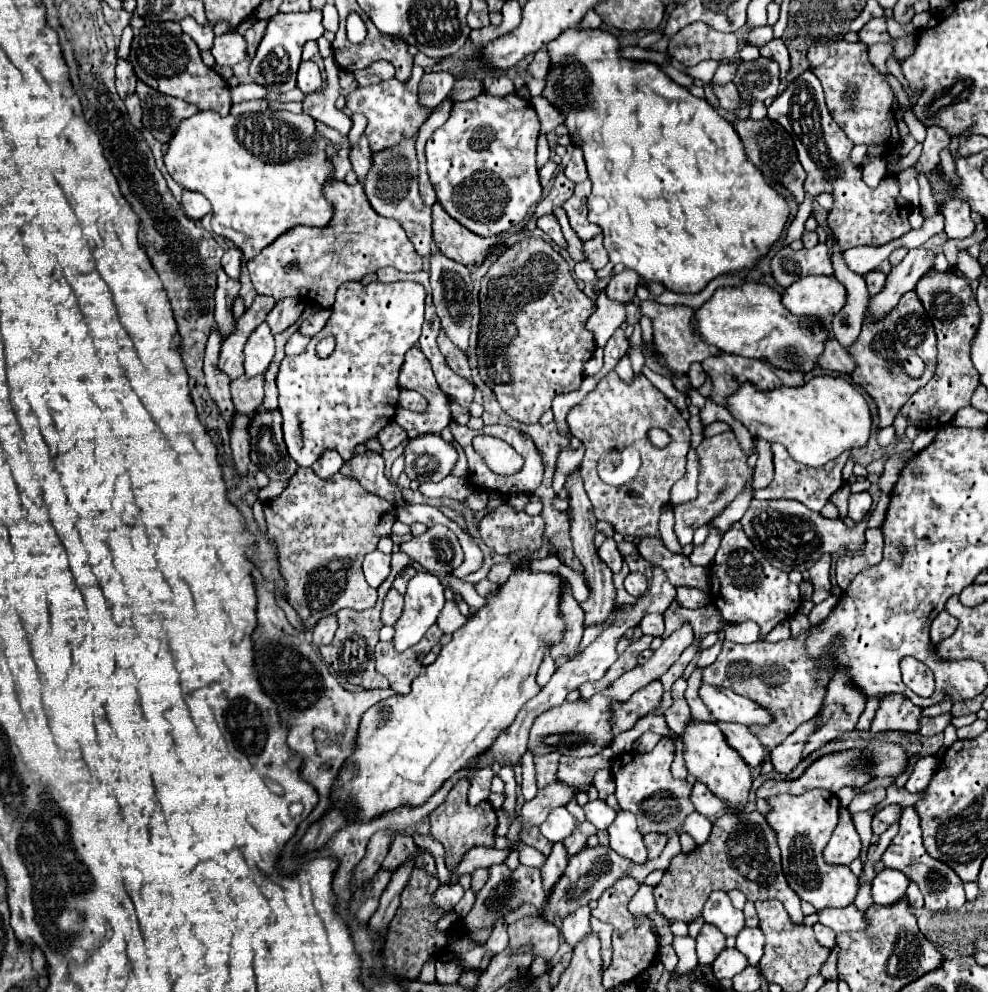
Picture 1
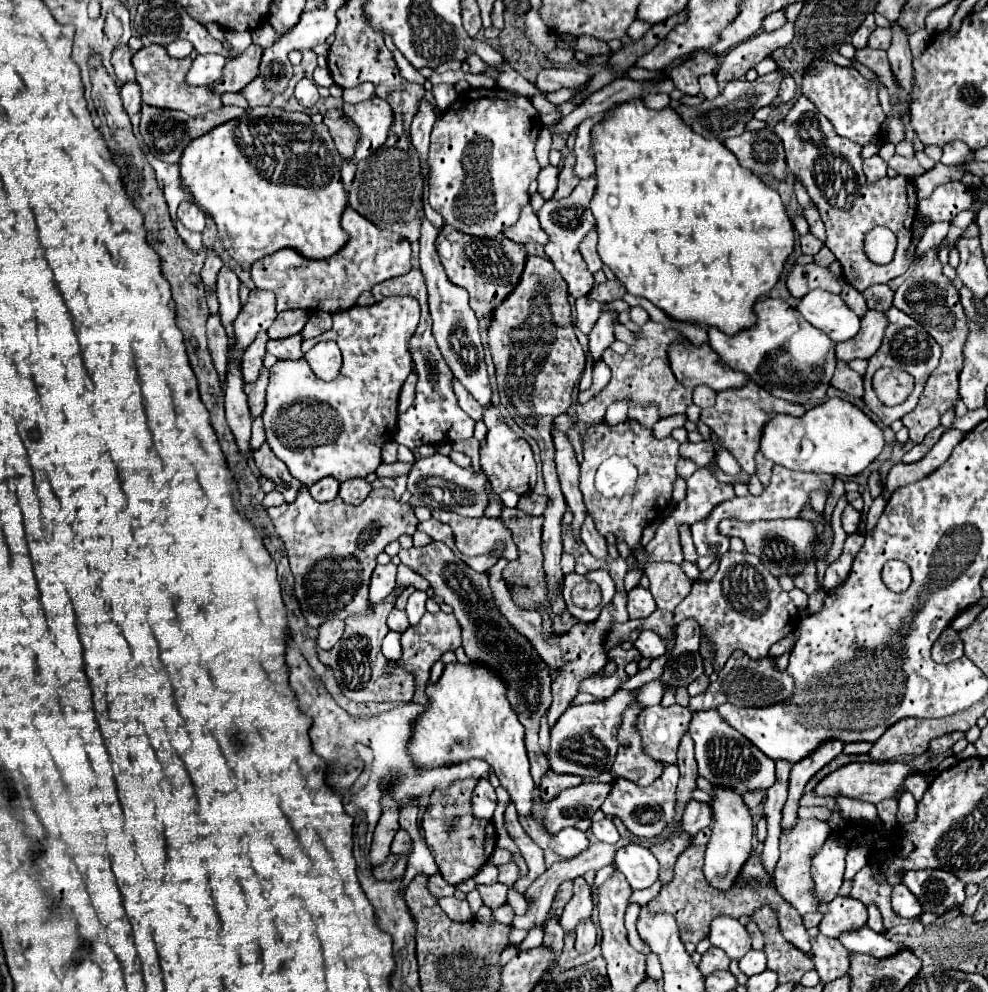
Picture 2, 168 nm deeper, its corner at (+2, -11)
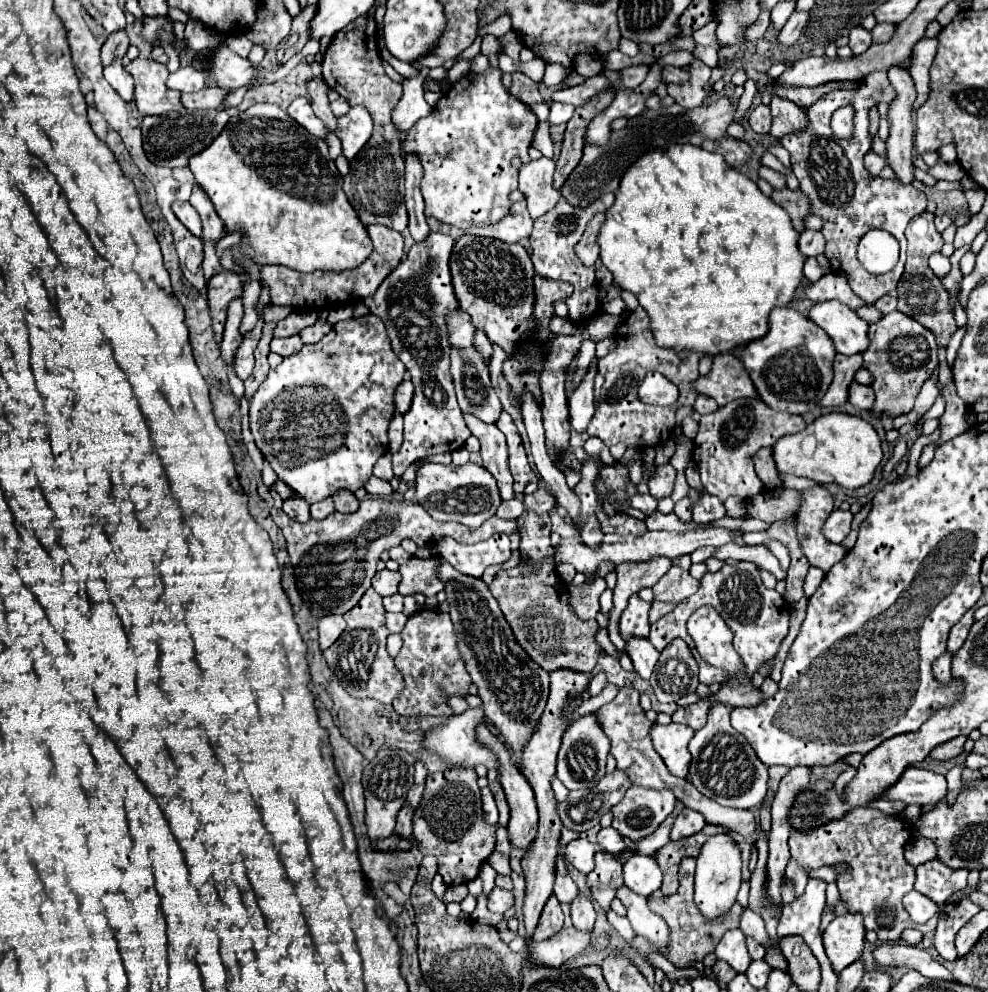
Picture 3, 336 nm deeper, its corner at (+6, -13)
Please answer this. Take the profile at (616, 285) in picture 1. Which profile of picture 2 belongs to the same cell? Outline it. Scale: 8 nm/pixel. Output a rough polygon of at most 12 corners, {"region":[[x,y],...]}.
{"region":[[601,314],[589,334],[591,364],[615,342],[617,314]]}

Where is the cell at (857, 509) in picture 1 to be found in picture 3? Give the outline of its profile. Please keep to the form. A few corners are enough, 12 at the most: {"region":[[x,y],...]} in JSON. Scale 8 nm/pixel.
{"region":[[833,510],[823,526],[827,540],[839,544],[851,530],[853,514]]}

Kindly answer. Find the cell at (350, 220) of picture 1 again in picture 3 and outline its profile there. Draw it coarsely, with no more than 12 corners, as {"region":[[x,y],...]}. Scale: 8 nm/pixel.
{"region":[[367,226],[373,254],[353,270],[301,274],[267,264],[271,302],[329,310],[373,294],[403,258],[403,236]]}

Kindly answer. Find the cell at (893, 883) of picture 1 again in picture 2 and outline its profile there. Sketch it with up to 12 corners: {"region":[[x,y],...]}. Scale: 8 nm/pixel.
{"region":[[907,886],[893,888],[893,910],[901,918],[923,914],[919,900]]}

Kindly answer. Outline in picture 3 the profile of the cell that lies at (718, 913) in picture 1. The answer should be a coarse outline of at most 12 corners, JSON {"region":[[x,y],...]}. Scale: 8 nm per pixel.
{"region":[[725,932],[715,956],[745,972],[751,962],[745,934]]}

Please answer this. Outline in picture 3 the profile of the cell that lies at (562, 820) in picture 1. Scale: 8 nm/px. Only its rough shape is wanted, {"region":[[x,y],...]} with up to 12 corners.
{"region":[[575,838],[563,846],[563,858],[583,874],[593,870],[595,844]]}

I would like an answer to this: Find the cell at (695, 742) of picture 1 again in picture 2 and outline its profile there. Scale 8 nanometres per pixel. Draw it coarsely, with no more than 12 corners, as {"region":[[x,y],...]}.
{"region":[[715,788],[703,876],[733,888],[751,856],[753,822],[737,792]]}

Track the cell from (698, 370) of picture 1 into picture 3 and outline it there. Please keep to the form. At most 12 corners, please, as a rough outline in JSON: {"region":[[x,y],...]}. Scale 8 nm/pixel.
{"region":[[699,394],[693,408],[699,414],[711,414],[719,408],[713,398]]}

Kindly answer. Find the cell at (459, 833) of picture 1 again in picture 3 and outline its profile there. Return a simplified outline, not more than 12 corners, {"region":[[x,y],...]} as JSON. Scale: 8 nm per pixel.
{"region":[[477,774],[427,776],[413,836],[447,886],[495,846]]}

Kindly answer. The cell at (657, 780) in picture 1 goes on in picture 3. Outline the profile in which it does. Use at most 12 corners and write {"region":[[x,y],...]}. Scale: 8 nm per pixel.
{"region":[[631,786],[613,806],[613,828],[631,840],[671,812],[671,790]]}

